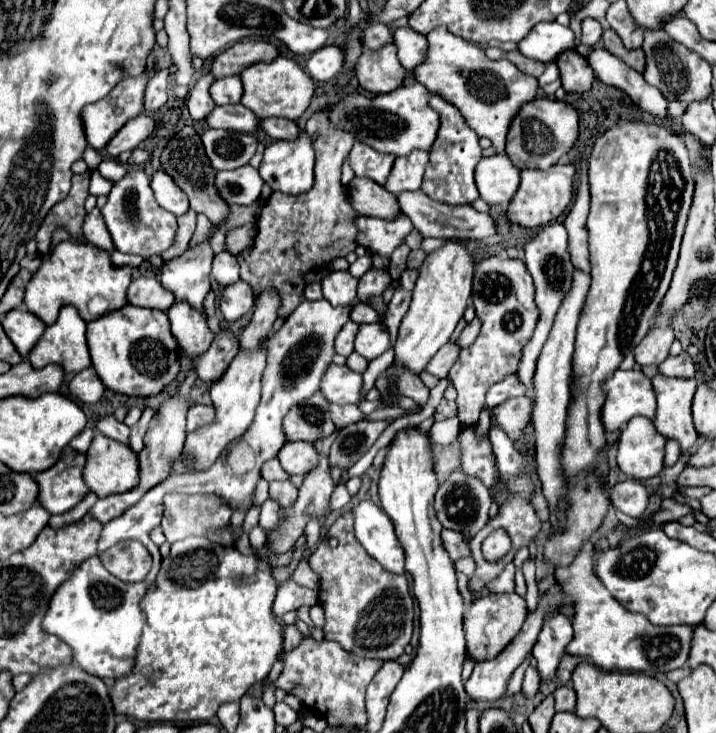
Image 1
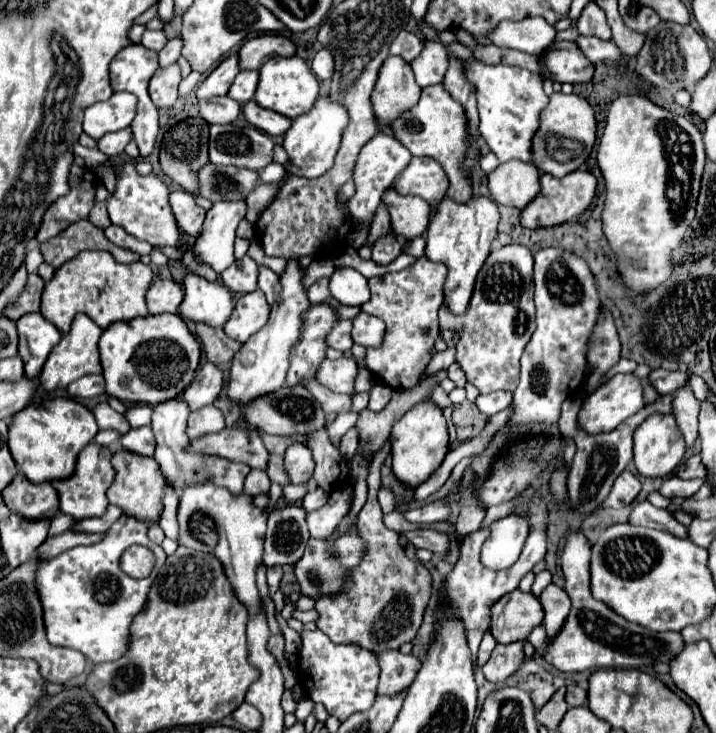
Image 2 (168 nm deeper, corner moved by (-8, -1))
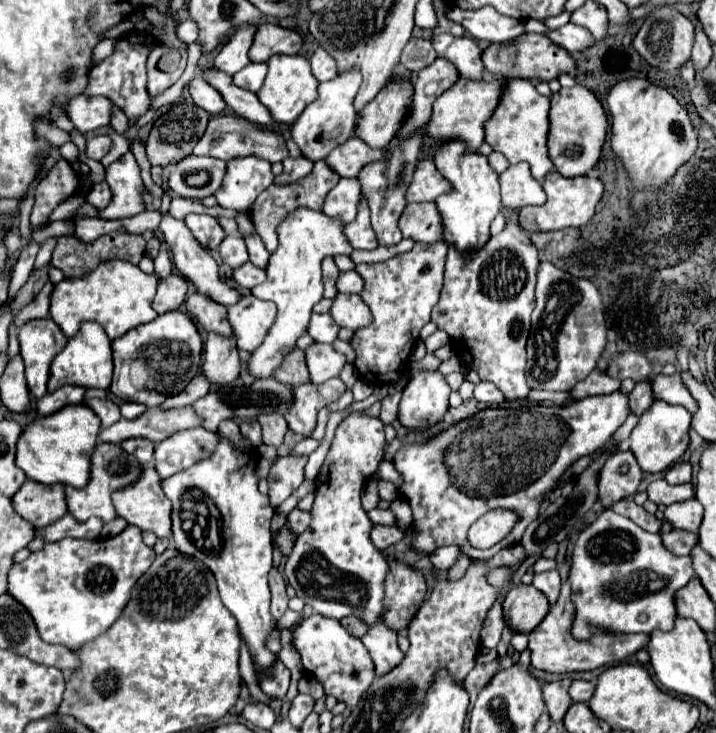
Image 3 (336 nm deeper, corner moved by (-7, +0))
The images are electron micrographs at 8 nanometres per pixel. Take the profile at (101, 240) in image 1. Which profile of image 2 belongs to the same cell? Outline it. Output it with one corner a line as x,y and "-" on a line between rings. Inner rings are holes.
96,201
90,211
90,221
96,223
100,229
106,229
110,225
110,217
106,211
106,201

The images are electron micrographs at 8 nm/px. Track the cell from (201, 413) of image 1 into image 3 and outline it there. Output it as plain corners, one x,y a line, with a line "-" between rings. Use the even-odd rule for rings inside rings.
191,406
175,408
175,410
161,410
161,408
149,408
145,414
141,414
135,420
121,418
109,428
103,428
99,432
101,442
123,442
127,438
149,438
151,442
161,442
175,432
197,428
201,426
199,416
195,416

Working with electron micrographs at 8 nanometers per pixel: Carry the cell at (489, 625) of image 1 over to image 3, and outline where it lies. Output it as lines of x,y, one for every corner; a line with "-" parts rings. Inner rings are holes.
513,586
503,600
503,620
517,634
533,632
547,616
549,602
533,586

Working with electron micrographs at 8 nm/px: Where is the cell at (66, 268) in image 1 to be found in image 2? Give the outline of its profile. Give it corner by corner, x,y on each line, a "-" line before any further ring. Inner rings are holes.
80,253
76,261
68,261
68,265
56,269
52,281
46,283
40,311
60,333
70,331
76,313
86,313
100,329
108,329
116,321
130,321
148,315
144,295
152,277
152,269
140,261
122,265
116,263
110,253

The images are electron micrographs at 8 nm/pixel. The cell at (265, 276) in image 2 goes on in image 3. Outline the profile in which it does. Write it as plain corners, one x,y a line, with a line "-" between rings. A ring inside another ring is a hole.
257,232
247,236
245,244
247,244
247,250
249,250
249,262
253,262
257,268
267,268
269,252
265,250
265,246
263,246
261,238
257,236

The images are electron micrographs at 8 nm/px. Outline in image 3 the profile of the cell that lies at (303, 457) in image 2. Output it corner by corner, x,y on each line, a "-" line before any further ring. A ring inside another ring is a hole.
281,456
269,470
267,482
269,482
269,500
271,506
279,506
285,502
291,492
303,482
303,468
307,464
307,458
303,456

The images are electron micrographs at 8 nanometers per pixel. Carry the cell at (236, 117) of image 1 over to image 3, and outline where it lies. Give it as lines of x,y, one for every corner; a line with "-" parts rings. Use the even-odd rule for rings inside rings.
197,76
197,78
193,78
191,80
191,84
189,84
189,94
191,94
191,98
193,98
193,102
199,106
199,108
203,108
205,112
209,112
209,114
219,114
219,112
223,112
225,110
225,100
223,100
223,96
211,86
211,84
207,84
201,76

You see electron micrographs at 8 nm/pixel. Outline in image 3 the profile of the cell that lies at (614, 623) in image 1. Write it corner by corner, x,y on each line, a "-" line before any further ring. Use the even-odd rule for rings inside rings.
563,582
557,606
549,610
545,620
529,634
529,648
531,648
531,664
545,672
583,672
571,668
601,668
621,664
631,660
639,650
645,650
649,644
647,634
631,634
631,636
615,636
615,632
595,632
591,640
575,640
571,636
571,624
575,622
575,606
571,604
571,584

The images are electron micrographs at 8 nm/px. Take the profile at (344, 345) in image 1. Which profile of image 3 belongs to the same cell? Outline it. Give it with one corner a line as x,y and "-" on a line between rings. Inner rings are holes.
313,314
307,332
315,342
333,344
339,336
339,326
335,324
335,320
331,320
329,314

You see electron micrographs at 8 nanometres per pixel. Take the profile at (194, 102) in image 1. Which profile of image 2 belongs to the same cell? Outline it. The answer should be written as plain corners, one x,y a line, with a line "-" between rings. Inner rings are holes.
232,53
230,57
226,57
198,87
196,95
198,99
202,97
218,97
218,95
226,95
234,77
240,73
240,65
238,65
238,53

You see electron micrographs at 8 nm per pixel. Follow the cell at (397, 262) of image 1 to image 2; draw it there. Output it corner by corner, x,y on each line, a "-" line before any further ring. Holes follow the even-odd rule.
432,85
426,87
420,95
420,101
416,107
412,107
408,113
404,113
396,123
392,123
392,131
396,139
408,147
412,155
428,155
434,157
446,171
450,179
448,197
456,201
466,201
472,193
472,179
468,179
468,171
464,169
464,159
468,151
468,119
464,107
450,97
450,93
444,89
444,85

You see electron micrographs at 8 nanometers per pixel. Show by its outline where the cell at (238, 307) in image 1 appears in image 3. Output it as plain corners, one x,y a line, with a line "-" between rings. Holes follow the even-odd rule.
253,294
243,296
237,304
227,308
227,320
241,350
253,352
275,320
277,308
269,300
259,300

